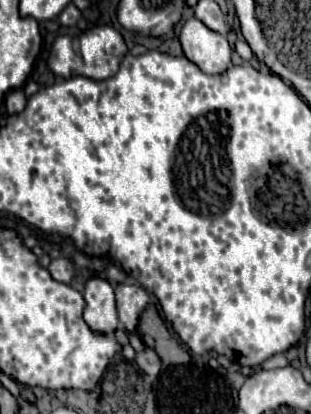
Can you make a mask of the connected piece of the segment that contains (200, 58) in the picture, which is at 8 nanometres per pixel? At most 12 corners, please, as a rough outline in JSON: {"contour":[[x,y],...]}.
{"contour":[[197,17],[183,23],[179,41],[185,57],[207,75],[231,63],[227,37]]}

